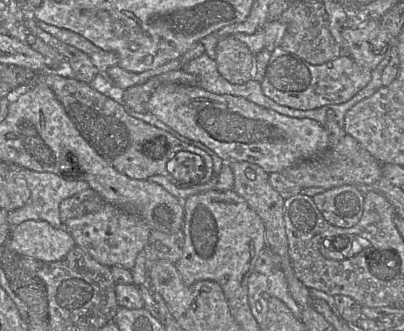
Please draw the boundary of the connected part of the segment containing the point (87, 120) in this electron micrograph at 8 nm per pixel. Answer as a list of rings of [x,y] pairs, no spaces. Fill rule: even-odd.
[[[58,72],[36,73],[23,85],[49,87],[83,138],[105,161],[132,179],[148,180],[151,176],[161,175],[179,186],[181,182],[167,170],[169,161],[179,151],[192,152],[203,159],[206,167],[203,183],[212,176],[213,160],[206,152],[181,142],[162,129],[132,117],[128,114],[125,105],[101,94],[90,84],[81,82],[69,74]]]

